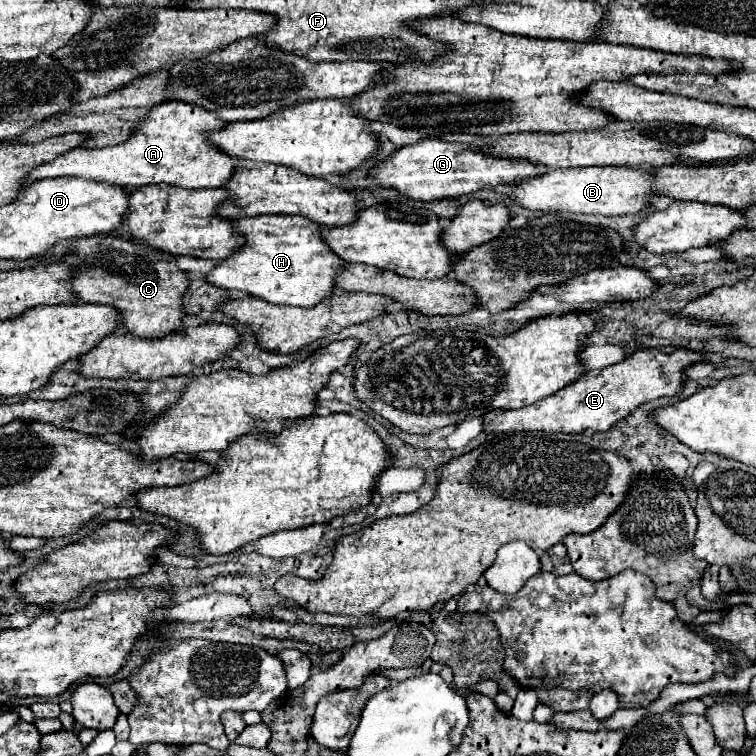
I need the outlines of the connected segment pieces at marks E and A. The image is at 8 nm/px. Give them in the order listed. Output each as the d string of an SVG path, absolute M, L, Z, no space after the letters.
M656 347L640 349L628 355L624 361L604 367L598 373L588 373L574 385L560 389L558 393L536 401L518 411L490 411L484 415L484 431L488 433L518 433L518 431L548 431L548 433L586 433L586 431L608 431L614 423L626 419L642 403L674 397L684 389L684 371L702 361L700 351L684 347Z
M170 101L154 107L146 121L140 125L134 135L120 145L104 149L86 149L78 147L60 155L50 163L44 163L28 175L32 181L48 177L86 177L94 181L116 183L120 187L144 187L144 185L178 185L186 189L220 189L226 187L228 179L236 171L236 163L226 155L218 145L210 141L214 131L220 131L228 121L220 119L204 107L196 107L184 101Z

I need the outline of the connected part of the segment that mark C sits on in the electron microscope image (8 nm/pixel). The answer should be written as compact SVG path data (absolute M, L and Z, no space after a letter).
M96 235L78 239L64 261L74 265L72 285L76 297L84 303L102 303L120 309L120 327L126 333L158 339L184 327L182 297L190 281L178 269L174 255L118 235Z

